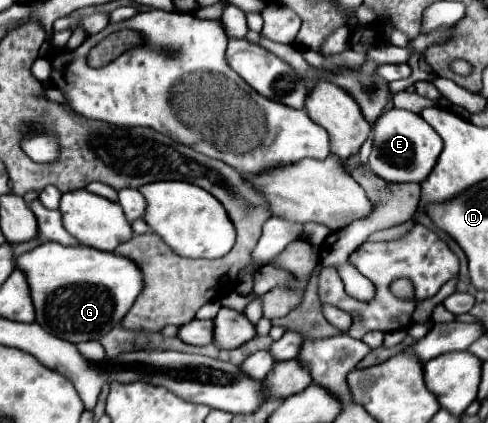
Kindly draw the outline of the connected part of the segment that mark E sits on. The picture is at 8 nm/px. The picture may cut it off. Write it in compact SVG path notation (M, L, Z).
M389 109L373 125L373 151L369 167L377 177L389 183L421 183L433 171L441 147L441 137L421 115L403 109Z

